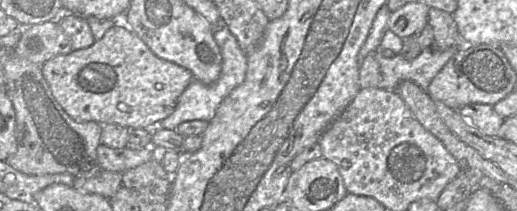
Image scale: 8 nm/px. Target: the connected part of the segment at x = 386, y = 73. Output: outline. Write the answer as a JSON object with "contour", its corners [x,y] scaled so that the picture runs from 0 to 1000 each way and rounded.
{"contour":[[[750,133],[725,242],[739,355],[733,417],[768,427],[778,384],[797,384],[826,431],[836,374],[890,218],[853,242],[824,223],[795,289],[778,265],[778,223],[779,185]]]}

